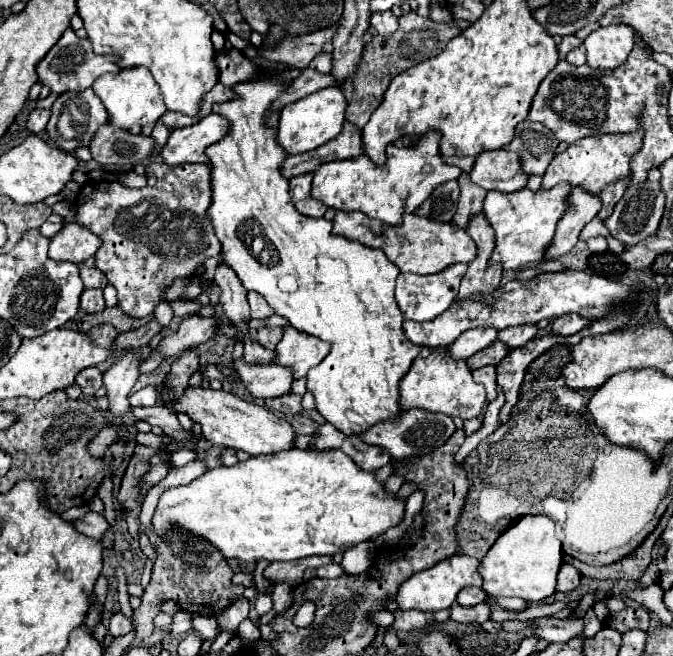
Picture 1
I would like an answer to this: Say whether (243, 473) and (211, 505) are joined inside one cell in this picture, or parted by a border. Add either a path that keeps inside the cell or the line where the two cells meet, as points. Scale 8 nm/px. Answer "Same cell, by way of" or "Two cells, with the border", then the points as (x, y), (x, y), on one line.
Same cell, by way of (227, 494)

